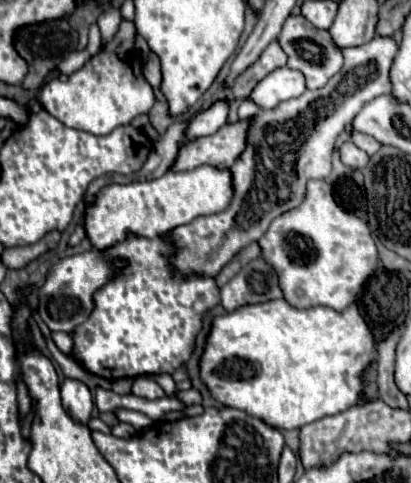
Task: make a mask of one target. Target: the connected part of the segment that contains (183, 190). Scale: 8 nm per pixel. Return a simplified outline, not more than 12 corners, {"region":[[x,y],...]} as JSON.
{"region":[[208,164],[112,184],[86,208],[96,250],[224,212],[232,172]]}

